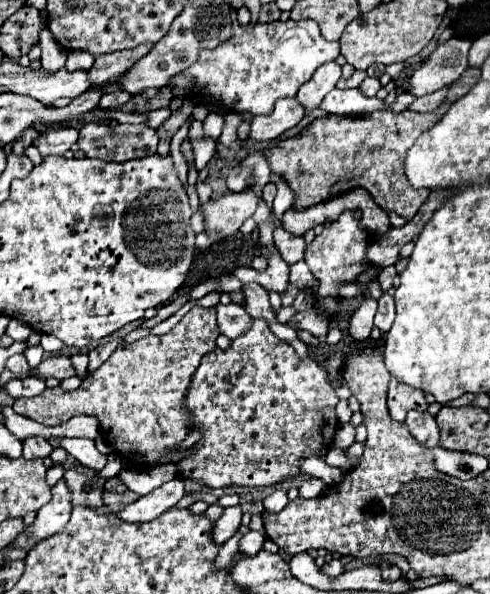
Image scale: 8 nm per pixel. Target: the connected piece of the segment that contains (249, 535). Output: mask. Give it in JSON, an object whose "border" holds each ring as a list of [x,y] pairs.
{"border":[[[246,532],[238,544],[240,552],[242,554],[254,554],[254,552],[260,552],[262,550],[262,544],[266,540],[266,534],[260,534],[260,532]]]}

